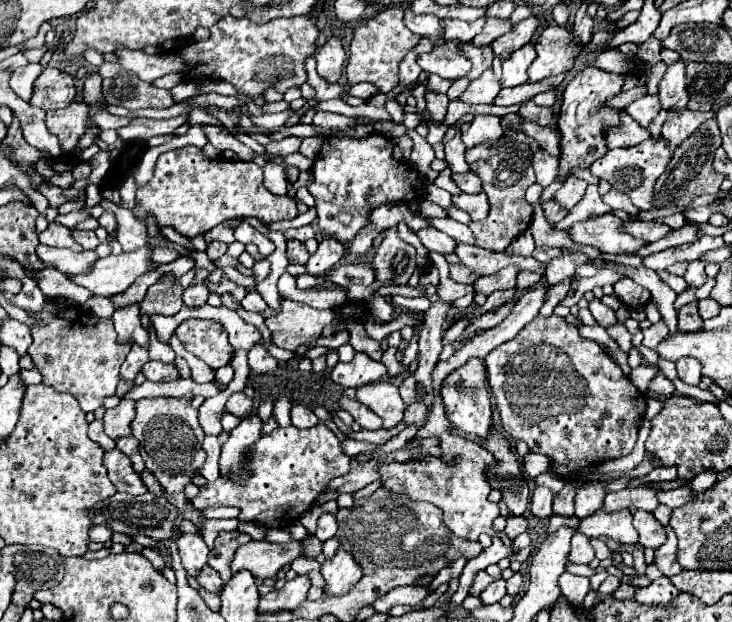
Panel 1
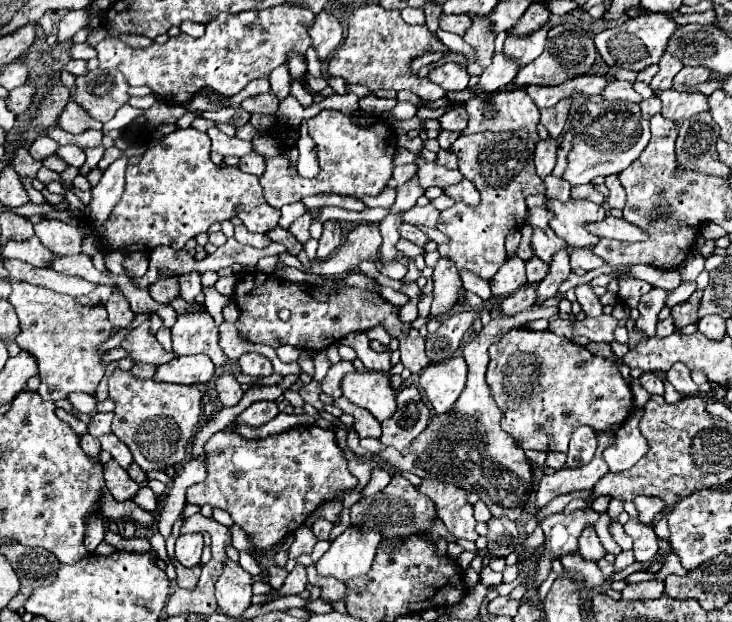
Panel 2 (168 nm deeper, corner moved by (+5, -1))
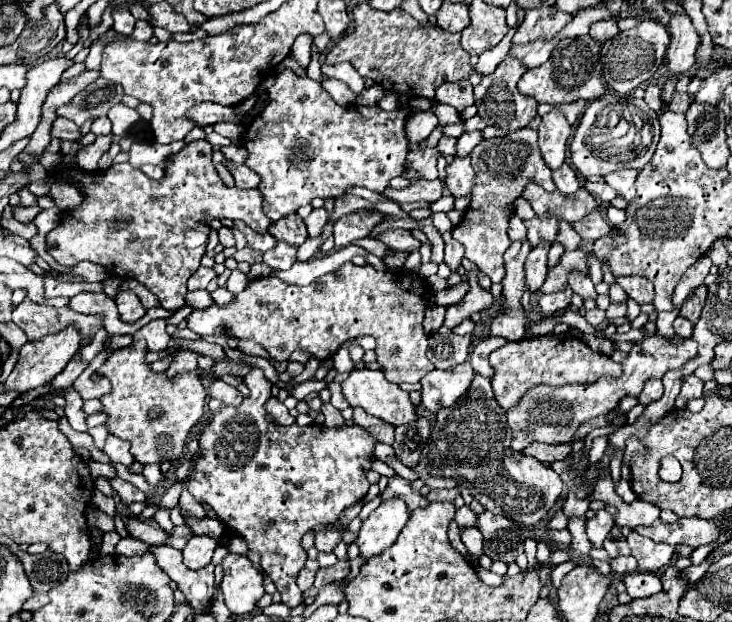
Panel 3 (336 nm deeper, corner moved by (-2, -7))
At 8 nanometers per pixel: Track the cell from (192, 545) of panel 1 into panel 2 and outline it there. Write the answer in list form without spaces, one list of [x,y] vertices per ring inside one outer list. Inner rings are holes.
[[[183,534],[177,538],[175,556],[185,568],[193,568],[201,560],[203,550],[203,536],[201,534]]]

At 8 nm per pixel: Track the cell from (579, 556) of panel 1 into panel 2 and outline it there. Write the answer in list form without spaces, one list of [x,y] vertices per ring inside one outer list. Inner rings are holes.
[[[589,526],[583,530],[581,538],[579,538],[579,554],[587,560],[599,560],[605,556],[605,548],[601,546],[597,534],[595,534],[595,528]]]

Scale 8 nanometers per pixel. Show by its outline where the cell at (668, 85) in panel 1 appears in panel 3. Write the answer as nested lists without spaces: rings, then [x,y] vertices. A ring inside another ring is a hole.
[[[676,14],[668,26],[668,32],[672,42],[666,54],[666,70],[670,72],[670,76],[678,78],[692,70],[700,36],[686,14]]]

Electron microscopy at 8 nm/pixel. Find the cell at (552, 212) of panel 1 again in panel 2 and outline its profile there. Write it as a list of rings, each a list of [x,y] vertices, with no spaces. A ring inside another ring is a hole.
[[[549,174],[549,176],[543,178],[543,182],[545,182],[545,186],[547,186],[547,194],[545,194],[545,196],[549,196],[549,198],[557,198],[557,200],[561,200],[561,202],[567,202],[567,200],[569,200],[571,184],[569,184],[567,180],[563,180],[563,178],[555,178],[553,174]]]

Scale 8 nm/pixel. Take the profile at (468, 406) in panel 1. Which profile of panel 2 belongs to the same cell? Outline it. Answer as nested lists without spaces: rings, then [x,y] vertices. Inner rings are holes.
[[[455,356],[439,364],[429,364],[419,376],[419,388],[425,392],[431,408],[437,414],[445,414],[465,388],[465,380],[467,364],[463,356]]]

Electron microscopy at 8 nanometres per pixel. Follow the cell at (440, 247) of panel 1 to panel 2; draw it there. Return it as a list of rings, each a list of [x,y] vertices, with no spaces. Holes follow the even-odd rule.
[[[407,222],[401,224],[399,236],[405,238],[405,240],[409,240],[409,242],[413,242],[413,244],[417,244],[417,246],[425,246],[425,242],[427,242],[427,236],[425,236],[417,226],[407,224]]]

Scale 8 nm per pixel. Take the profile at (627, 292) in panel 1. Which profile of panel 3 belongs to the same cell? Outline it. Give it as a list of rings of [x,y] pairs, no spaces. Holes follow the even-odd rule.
[[[624,276],[624,278],[616,278],[616,282],[638,304],[650,304],[652,298],[654,298],[654,288],[652,288],[652,284],[646,278],[640,278],[640,276]]]

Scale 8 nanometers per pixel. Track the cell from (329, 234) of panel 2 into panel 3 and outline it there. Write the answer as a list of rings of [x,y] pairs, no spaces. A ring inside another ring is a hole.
[[[348,214],[348,216],[342,216],[334,224],[334,248],[338,250],[338,248],[352,244],[358,238],[366,238],[368,232],[382,220],[384,220],[382,214],[370,214],[370,216]]]

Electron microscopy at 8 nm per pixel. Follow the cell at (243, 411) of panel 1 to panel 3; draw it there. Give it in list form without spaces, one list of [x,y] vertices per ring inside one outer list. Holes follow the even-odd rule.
[[[216,378],[216,380],[212,382],[210,394],[212,394],[212,398],[222,400],[226,406],[240,406],[242,400],[244,400],[244,396],[242,396],[242,392],[240,392],[238,388],[226,384],[226,382],[220,380],[220,378]]]

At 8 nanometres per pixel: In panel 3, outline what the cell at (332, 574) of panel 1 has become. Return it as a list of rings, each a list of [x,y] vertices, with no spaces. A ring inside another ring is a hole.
[[[388,500],[382,502],[364,522],[356,538],[356,546],[360,548],[360,558],[368,562],[370,558],[382,554],[386,548],[390,548],[400,530],[408,522],[408,510],[402,500]]]

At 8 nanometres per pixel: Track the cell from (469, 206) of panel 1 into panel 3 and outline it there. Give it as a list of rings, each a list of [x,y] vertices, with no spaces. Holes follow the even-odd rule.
[[[454,158],[452,164],[446,166],[446,186],[452,192],[454,198],[462,198],[462,196],[470,196],[472,194],[472,186],[474,186],[474,178],[476,172],[470,166],[470,158]]]

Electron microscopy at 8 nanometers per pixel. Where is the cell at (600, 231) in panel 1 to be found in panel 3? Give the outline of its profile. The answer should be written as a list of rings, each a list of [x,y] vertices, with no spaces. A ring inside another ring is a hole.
[[[532,182],[532,186],[528,186],[528,190],[524,190],[524,198],[532,202],[536,216],[540,216],[540,218],[554,216],[556,220],[566,220],[568,224],[574,224],[574,222],[586,218],[588,214],[592,214],[592,210],[602,208],[596,202],[596,198],[592,194],[588,194],[584,188],[580,188],[572,196],[564,196],[558,190],[548,194],[544,188],[540,188]]]

